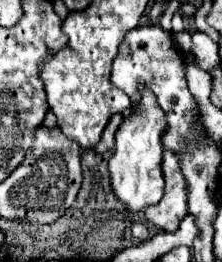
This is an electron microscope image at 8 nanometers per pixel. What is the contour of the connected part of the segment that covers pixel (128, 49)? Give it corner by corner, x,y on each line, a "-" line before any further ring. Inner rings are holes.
159,25
153,27
137,27
125,35
119,45
119,55
113,61
113,85
123,89
133,103
139,101
139,85
149,87
161,109
167,113
167,129
163,135
163,145
177,153
177,139
185,139
189,131
193,131
193,109
195,99
187,87
185,71
183,71
183,57
175,49
171,35
167,35

